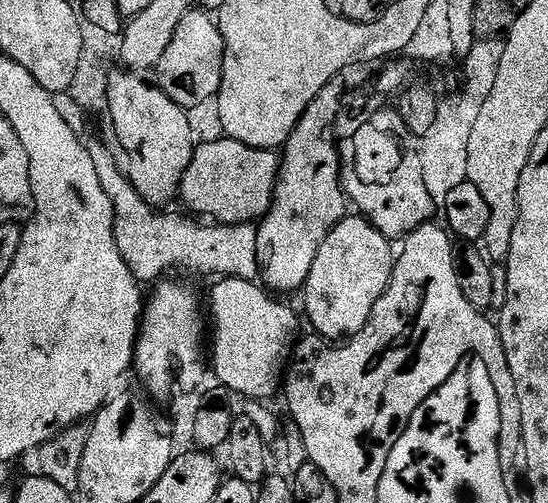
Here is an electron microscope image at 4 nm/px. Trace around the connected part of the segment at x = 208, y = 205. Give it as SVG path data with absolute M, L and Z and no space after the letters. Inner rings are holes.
M222 137L202 142L193 152L179 184L179 199L186 212L206 215L217 225L256 224L265 218L273 203L273 190L279 182L279 155L239 141Z

